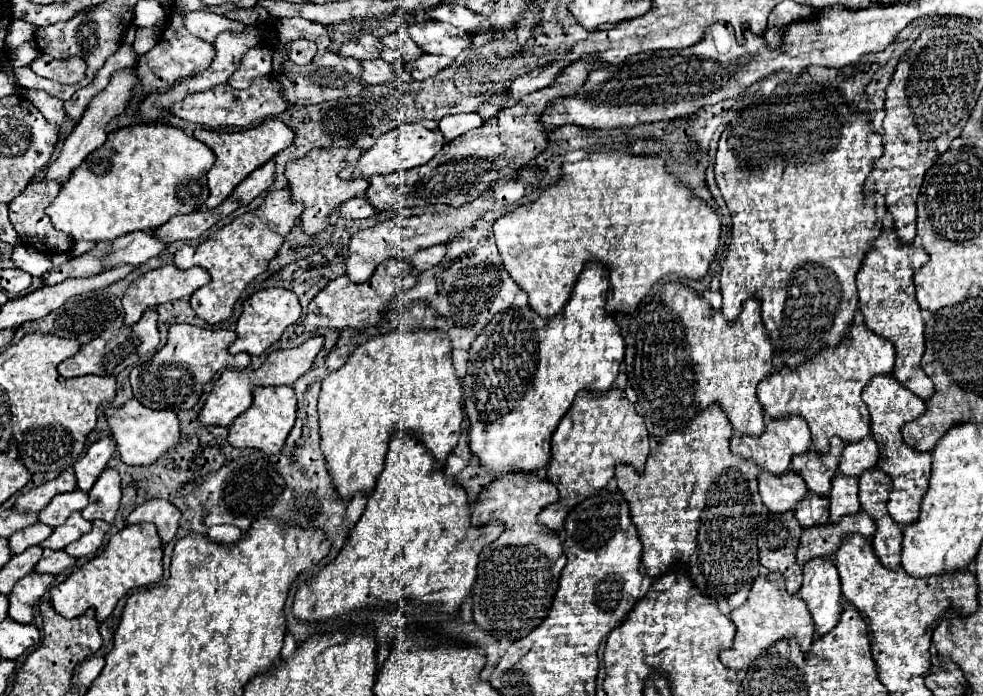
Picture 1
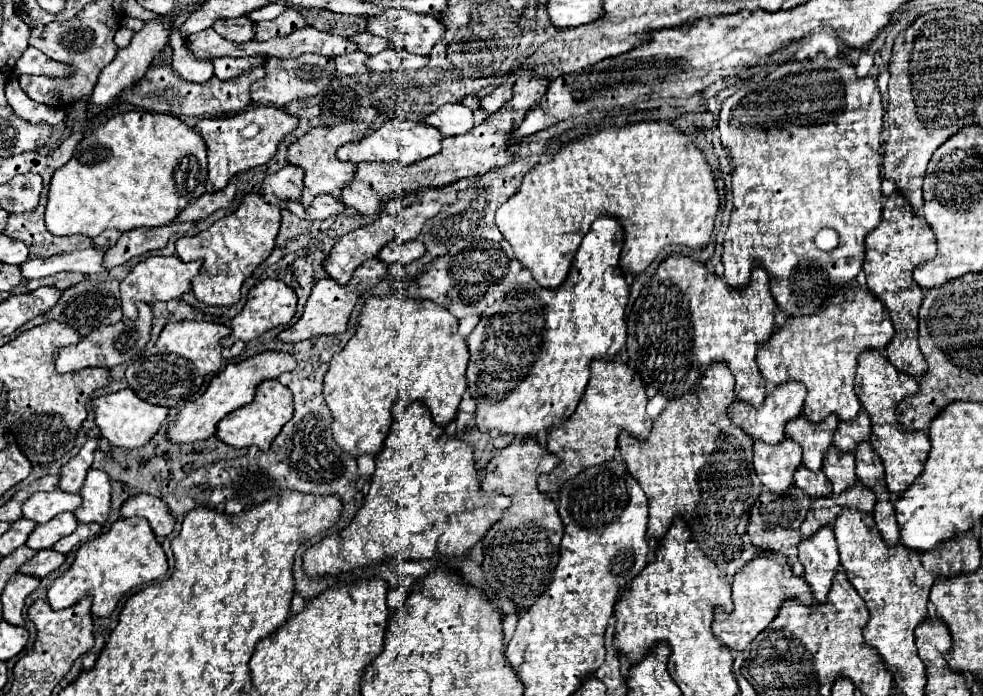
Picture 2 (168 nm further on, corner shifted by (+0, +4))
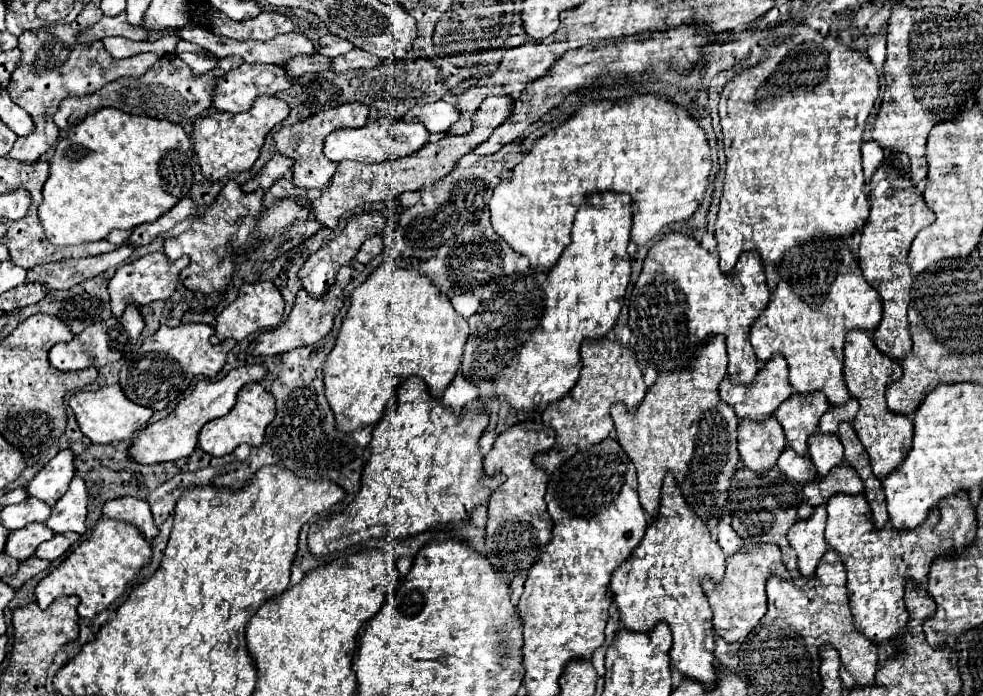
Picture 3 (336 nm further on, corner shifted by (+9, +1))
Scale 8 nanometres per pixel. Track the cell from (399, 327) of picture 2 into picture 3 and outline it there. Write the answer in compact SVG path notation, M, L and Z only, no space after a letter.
M386 259L378 265L368 279L350 293L350 309L342 319L342 327L336 337L336 345L330 351L324 365L326 399L336 415L336 427L352 433L358 427L378 423L390 397L396 395L400 383L410 375L422 377L432 397L442 397L454 375L460 371L466 339L470 335L468 321L458 315L450 299L420 271L408 271L396 265L394 259Z

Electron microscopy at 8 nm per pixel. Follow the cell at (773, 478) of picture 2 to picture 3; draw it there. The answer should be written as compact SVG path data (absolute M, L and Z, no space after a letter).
M774 415L764 421L744 419L738 423L738 451L750 471L766 471L768 467L774 467L784 447L784 429Z

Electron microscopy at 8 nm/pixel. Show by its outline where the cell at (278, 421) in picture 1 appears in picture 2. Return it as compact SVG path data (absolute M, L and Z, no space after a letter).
M267 380L257 386L257 394L251 404L231 412L219 422L217 438L235 448L259 446L261 450L269 450L271 442L277 438L281 428L291 420L291 416L293 416L293 396L289 388L283 386L279 380Z

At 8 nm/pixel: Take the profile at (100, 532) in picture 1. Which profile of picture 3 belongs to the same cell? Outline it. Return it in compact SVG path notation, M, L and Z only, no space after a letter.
M54 535L50 541L44 541L38 549L36 549L36 557L40 559L48 559L48 561L54 561L58 557L62 557L74 543L78 541L78 535Z

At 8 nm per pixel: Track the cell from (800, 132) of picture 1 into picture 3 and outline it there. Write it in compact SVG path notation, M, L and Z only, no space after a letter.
M802 27L798 37L784 39L782 43L766 45L764 47L764 57L750 69L744 69L742 73L734 75L720 97L720 123L722 123L722 133L724 133L724 149L726 149L726 177L724 177L724 189L720 197L720 207L718 207L718 217L716 217L716 241L718 241L718 255L720 255L720 267L724 273L730 273L732 267L736 265L740 253L756 249L762 255L764 263L774 263L778 265L784 251L788 247L808 241L812 237L820 235L832 235L832 237L844 237L848 233L854 233L856 229L864 227L868 219L868 197L864 193L864 173L862 173L862 155L860 155L860 145L862 145L862 131L866 125L866 119L874 107L874 101L878 97L878 73L872 61L868 59L866 53L858 51L852 45L846 45L838 37L832 35L822 35L816 29Z

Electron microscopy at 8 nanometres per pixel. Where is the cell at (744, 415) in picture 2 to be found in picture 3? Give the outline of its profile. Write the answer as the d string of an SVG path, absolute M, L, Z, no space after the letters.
M780 353L772 355L766 361L766 365L758 371L758 375L754 377L754 381L750 385L736 383L728 377L724 377L720 383L720 397L724 403L734 407L738 419L760 419L760 421L764 421L766 417L770 417L776 411L778 405L782 405L786 399L790 399L792 393L794 393L794 389L788 381L788 365L786 365L784 355L780 355Z

